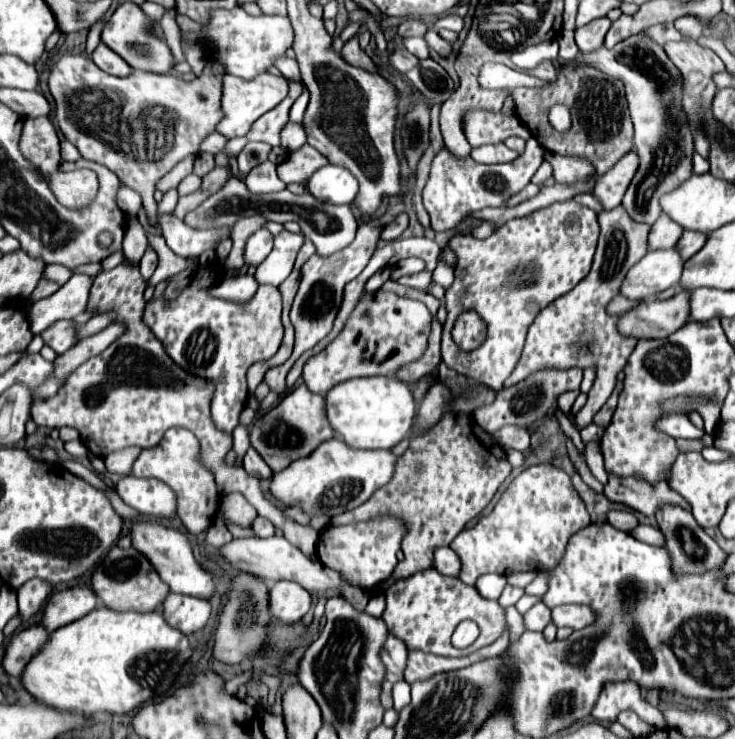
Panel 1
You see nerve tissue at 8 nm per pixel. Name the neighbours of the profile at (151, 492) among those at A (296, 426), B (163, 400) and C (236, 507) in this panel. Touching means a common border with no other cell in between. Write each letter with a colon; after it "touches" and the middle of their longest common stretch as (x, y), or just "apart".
A: apart
B: apart
C: apart

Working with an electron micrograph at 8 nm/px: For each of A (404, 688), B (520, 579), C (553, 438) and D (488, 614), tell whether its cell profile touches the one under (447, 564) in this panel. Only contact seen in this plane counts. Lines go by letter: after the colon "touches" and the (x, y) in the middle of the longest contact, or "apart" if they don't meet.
A: apart
B: apart
C: touches (458, 558)
D: touches (443, 574)

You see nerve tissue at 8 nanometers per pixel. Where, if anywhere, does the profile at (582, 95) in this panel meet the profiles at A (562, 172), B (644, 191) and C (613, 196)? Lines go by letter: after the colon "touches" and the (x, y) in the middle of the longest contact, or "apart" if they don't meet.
A: touches (574, 156)
B: touches (623, 89)
C: touches (616, 161)

